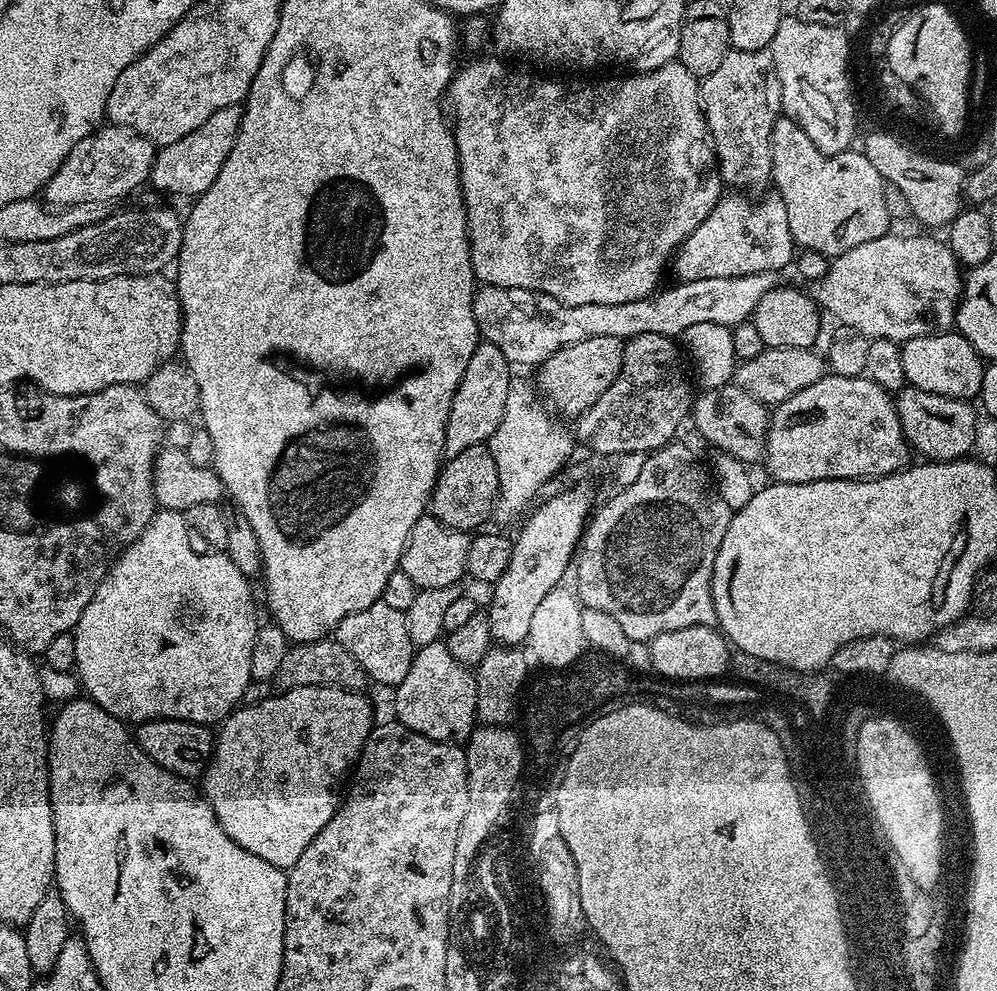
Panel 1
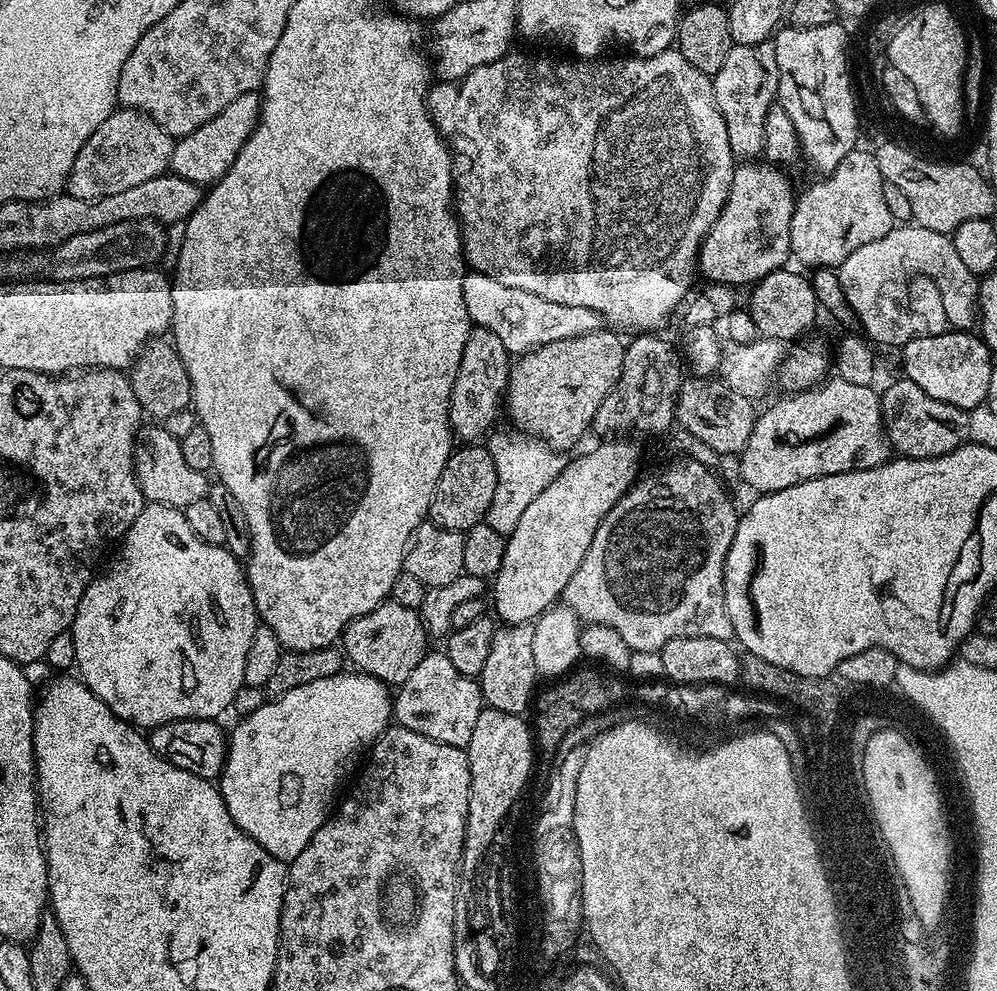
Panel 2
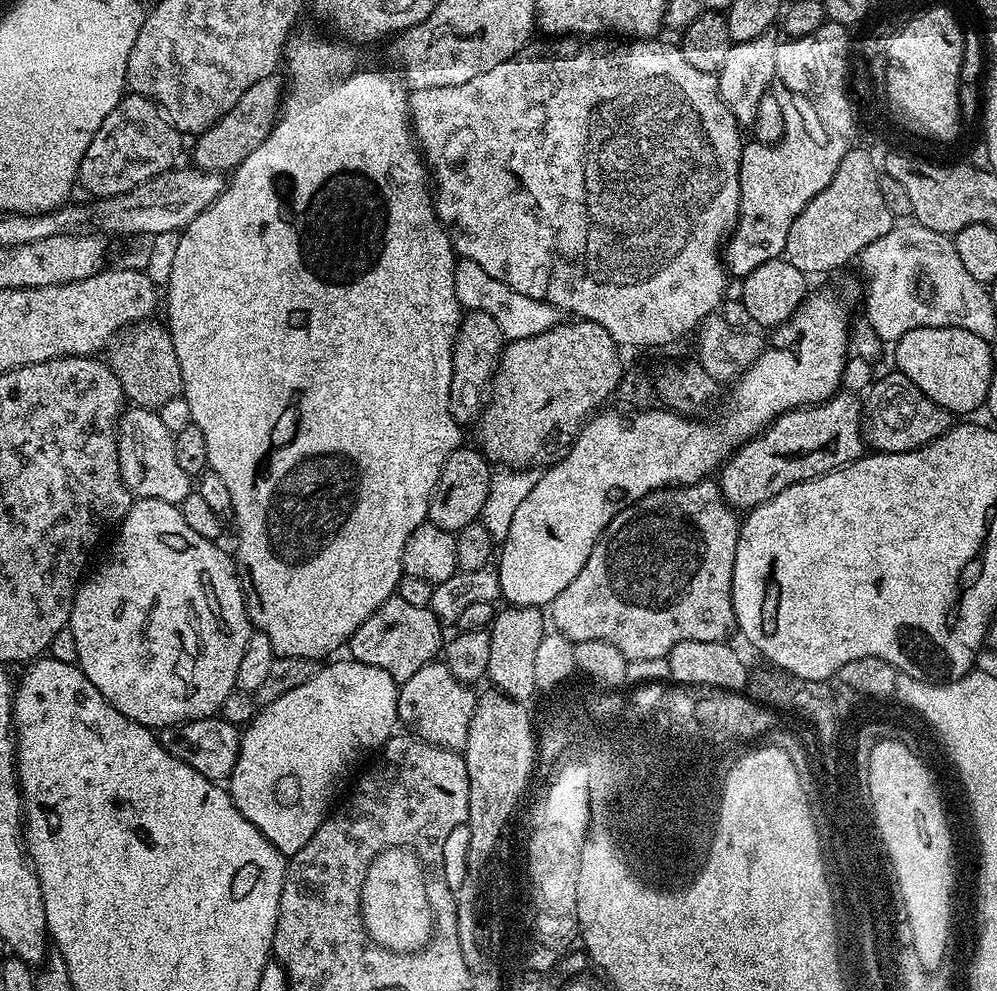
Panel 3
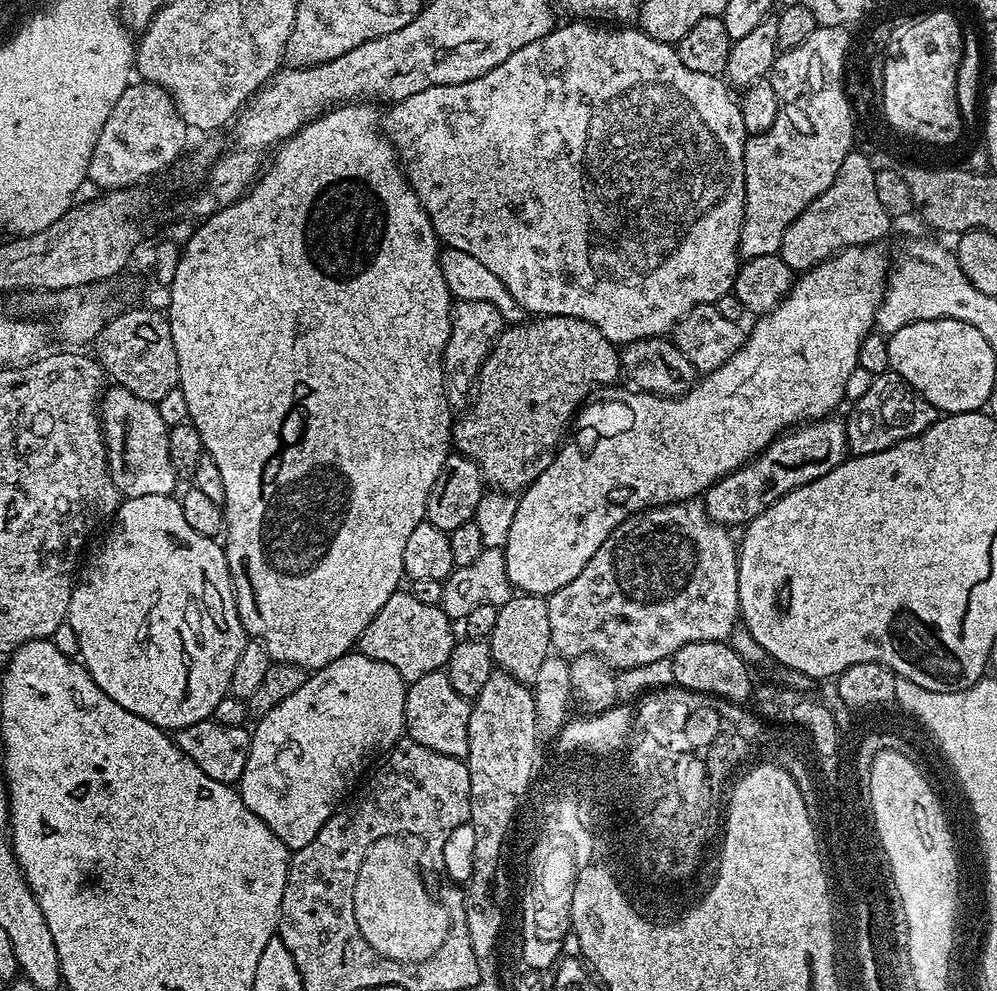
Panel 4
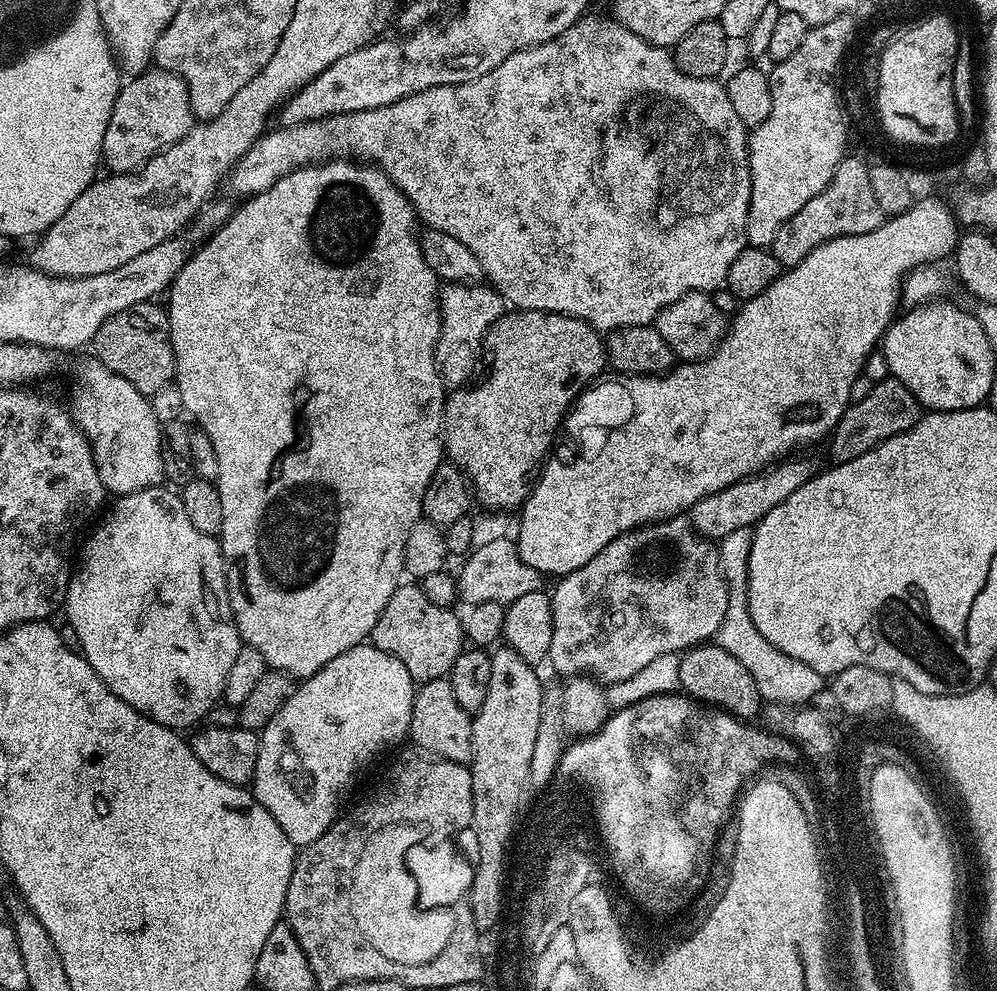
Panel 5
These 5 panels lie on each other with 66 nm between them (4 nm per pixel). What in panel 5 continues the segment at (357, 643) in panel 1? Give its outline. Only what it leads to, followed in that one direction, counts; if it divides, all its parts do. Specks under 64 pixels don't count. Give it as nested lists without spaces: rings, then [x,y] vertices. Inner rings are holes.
[[[401,583],[394,594],[390,594],[390,602],[386,602],[386,610],[382,610],[370,642],[378,650],[398,658],[398,662],[406,666],[413,682],[443,680],[466,644],[461,617],[454,613],[452,608],[434,606],[419,583]]]

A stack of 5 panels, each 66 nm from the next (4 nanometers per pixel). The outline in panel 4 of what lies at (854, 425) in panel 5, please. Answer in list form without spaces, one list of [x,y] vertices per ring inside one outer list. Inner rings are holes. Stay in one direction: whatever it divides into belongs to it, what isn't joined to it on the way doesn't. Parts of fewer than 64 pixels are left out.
[[[891,370],[883,372],[881,376],[873,376],[870,390],[866,390],[866,394],[862,394],[862,398],[851,401],[849,408],[852,409],[849,410],[848,416],[846,415],[844,429],[848,439],[848,450],[852,456],[865,456],[881,452],[906,438],[914,438],[926,431],[938,419],[936,408],[930,402],[926,402],[926,398],[917,396],[914,389],[904,379]]]

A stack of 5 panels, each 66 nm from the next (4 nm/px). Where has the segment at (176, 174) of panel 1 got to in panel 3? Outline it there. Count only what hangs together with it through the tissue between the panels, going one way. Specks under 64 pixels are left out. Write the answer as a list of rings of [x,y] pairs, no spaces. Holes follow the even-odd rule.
[[[273,74],[254,82],[238,102],[214,126],[195,137],[196,145],[192,148],[191,163],[203,172],[231,173],[254,150],[254,146],[262,146],[266,134],[276,125],[276,118],[280,115],[286,84],[279,75]]]

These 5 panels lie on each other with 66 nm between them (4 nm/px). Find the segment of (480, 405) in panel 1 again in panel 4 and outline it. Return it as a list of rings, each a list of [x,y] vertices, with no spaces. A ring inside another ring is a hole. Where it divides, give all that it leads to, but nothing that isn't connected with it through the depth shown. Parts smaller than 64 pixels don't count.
[[[456,300],[453,303],[450,338],[444,351],[444,386],[448,389],[448,405],[453,410],[469,407],[470,397],[478,384],[480,368],[505,327],[502,314],[498,314],[498,310],[490,306],[490,302]]]

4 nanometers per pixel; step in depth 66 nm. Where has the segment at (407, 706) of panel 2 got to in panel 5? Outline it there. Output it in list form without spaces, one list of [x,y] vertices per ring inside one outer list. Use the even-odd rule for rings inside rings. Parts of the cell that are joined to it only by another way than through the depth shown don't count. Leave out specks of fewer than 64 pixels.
[[[448,679],[426,680],[415,689],[408,736],[421,753],[437,760],[468,764],[472,758],[472,722],[470,713],[458,706]]]

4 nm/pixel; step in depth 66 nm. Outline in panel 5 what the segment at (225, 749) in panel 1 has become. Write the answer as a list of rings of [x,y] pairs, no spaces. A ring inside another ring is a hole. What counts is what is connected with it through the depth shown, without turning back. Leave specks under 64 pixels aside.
[[[371,642],[354,646],[350,650],[346,650],[346,654],[338,654],[338,658],[334,658],[334,662],[326,662],[326,666],[322,666],[322,670],[318,670],[314,675],[301,679],[297,683],[294,694],[290,694],[290,698],[286,698],[286,706],[282,706],[282,710],[278,710],[278,714],[274,714],[274,718],[270,718],[268,725],[259,733],[258,762],[254,766],[254,774],[250,781],[252,795],[256,797],[258,803],[266,806],[266,810],[270,810],[270,818],[274,818],[274,822],[278,822],[278,826],[282,826],[286,838],[290,838],[292,844],[303,846],[322,838],[322,834],[326,834],[328,827],[337,820],[338,813],[341,811],[340,799],[343,798],[344,791],[351,786],[352,779],[379,752],[386,751],[391,744],[396,744],[400,739],[408,736],[413,695],[414,682],[406,670],[406,666],[402,666],[402,662],[398,662],[398,658],[378,650]]]

